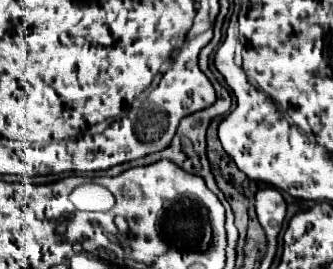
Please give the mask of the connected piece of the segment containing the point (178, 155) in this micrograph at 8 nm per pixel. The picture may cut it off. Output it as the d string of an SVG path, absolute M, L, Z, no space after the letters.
M216 86L216 96L218 96L218 100L216 100L210 108L192 112L190 116L184 116L184 118L180 120L180 126L178 126L178 130L176 130L176 134L174 134L174 140L170 142L168 148L164 148L162 152L150 154L150 156L142 156L142 158L130 162L130 166L136 166L136 164L138 164L138 166L144 166L144 164L150 164L150 162L168 158L168 160L176 162L180 168L184 168L186 172L192 172L192 174L202 176L202 178L206 180L208 188L218 188L218 186L216 186L216 180L214 180L214 176L212 176L212 172L210 172L208 158L206 158L206 128L208 128L208 124L210 124L210 120L212 120L214 116L220 116L220 114L224 114L224 112L230 110L232 98L230 98L230 94L228 94L228 90L226 90L224 86Z

